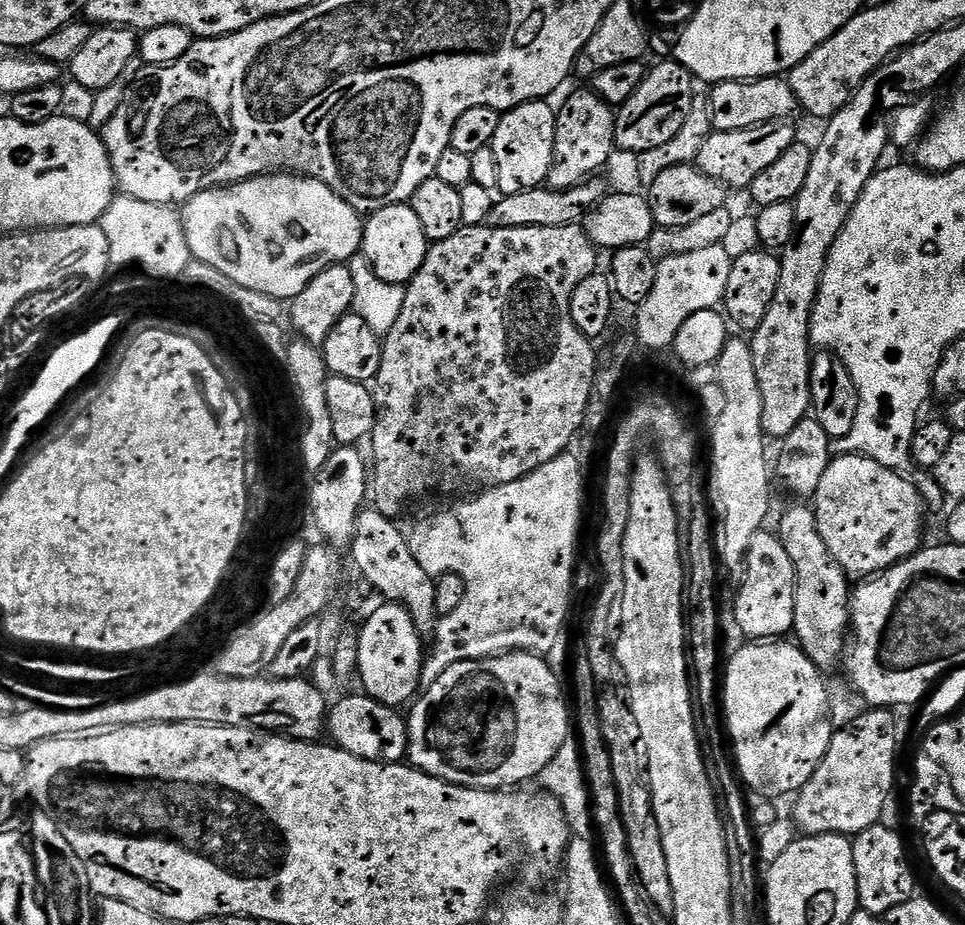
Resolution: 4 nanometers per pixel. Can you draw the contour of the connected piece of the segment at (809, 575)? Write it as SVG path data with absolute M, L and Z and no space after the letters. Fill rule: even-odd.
M792 502L781 514L778 535L796 571L792 623L794 636L797 636L795 639L817 668L827 670L838 667L843 656L845 659L844 643L850 640L850 577L842 570L842 566L838 566L826 542L822 542L815 511L804 504L807 503Z

